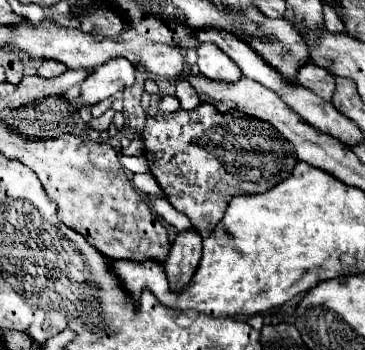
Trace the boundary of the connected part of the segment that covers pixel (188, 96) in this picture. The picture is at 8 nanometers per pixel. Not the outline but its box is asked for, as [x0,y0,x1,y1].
[176,81,200,111]

